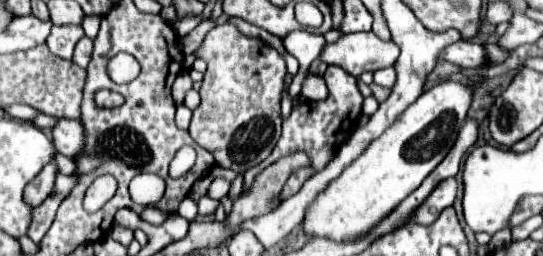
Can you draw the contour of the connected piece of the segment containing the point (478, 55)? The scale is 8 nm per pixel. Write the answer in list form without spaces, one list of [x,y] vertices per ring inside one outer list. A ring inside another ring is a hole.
[[[457,41],[455,45],[449,45],[441,59],[461,65],[463,69],[485,69],[487,67],[487,53],[483,45],[471,43],[471,41]]]

